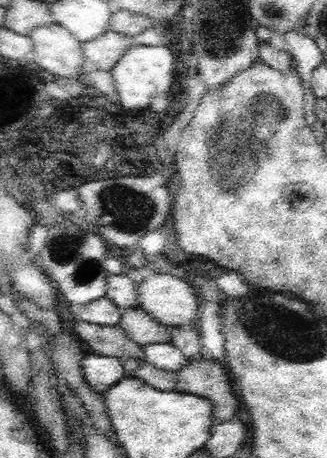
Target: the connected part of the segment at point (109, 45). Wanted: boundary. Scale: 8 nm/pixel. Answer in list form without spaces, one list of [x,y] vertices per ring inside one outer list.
[[[106,30],[100,38],[90,40],[84,46],[84,58],[86,58],[86,66],[90,68],[90,64],[94,64],[100,70],[114,70],[114,66],[118,64],[118,60],[132,48],[132,36],[128,34],[120,34],[114,30]]]

